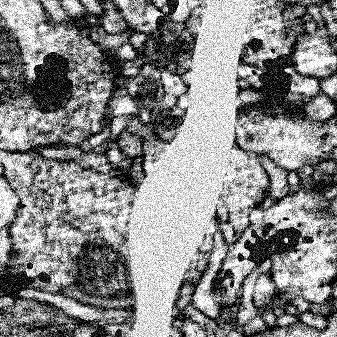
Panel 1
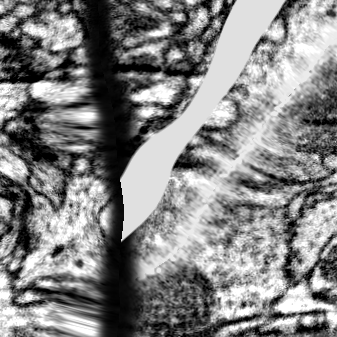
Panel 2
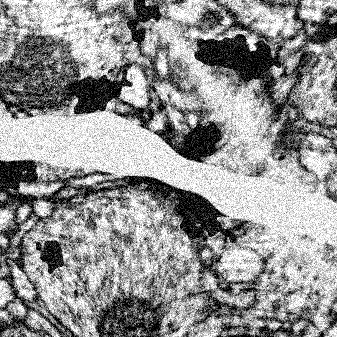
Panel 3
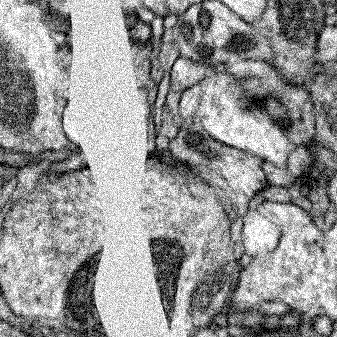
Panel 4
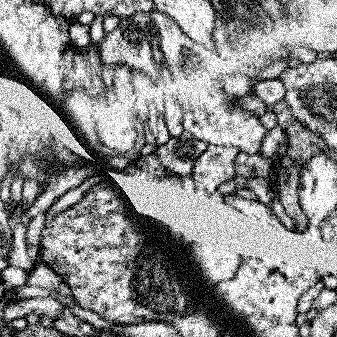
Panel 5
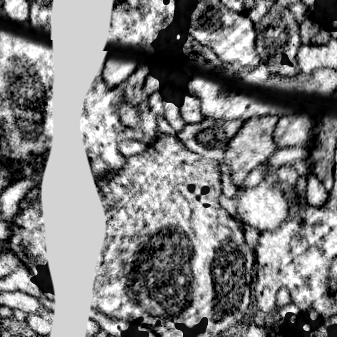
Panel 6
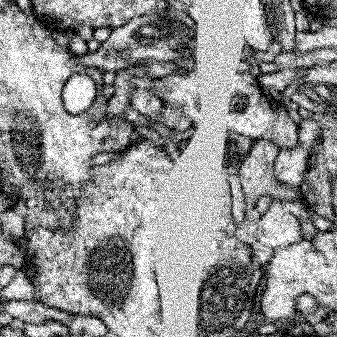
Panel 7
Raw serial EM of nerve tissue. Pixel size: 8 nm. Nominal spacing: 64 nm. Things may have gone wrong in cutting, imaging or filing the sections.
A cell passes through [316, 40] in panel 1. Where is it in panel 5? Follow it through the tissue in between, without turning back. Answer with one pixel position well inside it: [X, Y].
[319, 39]

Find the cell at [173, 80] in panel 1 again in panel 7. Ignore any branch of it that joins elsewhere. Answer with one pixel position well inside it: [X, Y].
[174, 120]

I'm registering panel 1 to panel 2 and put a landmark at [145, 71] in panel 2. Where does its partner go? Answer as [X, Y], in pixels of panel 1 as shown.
[141, 89]

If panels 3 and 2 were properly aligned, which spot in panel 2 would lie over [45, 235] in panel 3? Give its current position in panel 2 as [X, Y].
[277, 231]

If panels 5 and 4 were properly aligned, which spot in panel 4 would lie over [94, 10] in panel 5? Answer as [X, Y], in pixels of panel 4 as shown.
[155, 10]

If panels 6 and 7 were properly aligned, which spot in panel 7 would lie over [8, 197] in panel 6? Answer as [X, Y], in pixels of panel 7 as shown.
[17, 213]

